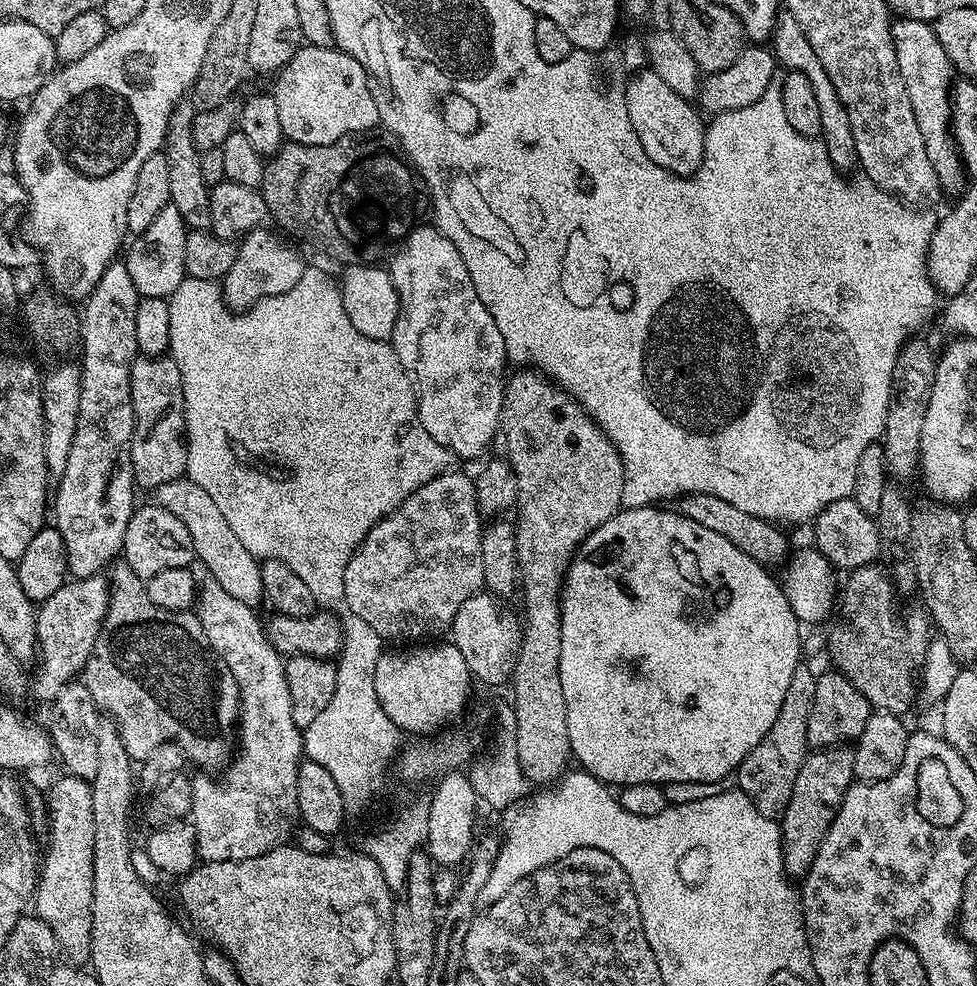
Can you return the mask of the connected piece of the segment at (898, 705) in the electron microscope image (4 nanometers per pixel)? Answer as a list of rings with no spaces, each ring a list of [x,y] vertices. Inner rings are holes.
[[[879,563],[867,564],[861,568],[853,568],[847,573],[848,576],[848,585],[843,585],[842,588],[842,600],[844,596],[844,617],[837,622],[836,625],[832,628],[832,633],[829,631],[826,636],[826,656],[829,656],[832,659],[831,667],[842,673],[842,675],[848,679],[848,681],[856,687],[858,694],[862,694],[862,698],[866,698],[866,702],[870,702],[873,706],[873,709],[878,712],[889,712],[898,717],[903,717],[905,715],[904,711],[912,704],[912,699],[917,699],[918,696],[918,684],[914,679],[912,680],[912,671],[917,671],[918,666],[923,665],[924,659],[926,658],[926,650],[928,649],[928,642],[930,639],[930,633],[928,633],[928,628],[930,632],[930,620],[926,615],[925,609],[923,607],[917,606],[913,612],[908,612],[904,617],[896,616],[896,599],[898,599],[898,593],[893,587],[891,575],[887,571],[884,572],[880,569],[881,565]]]

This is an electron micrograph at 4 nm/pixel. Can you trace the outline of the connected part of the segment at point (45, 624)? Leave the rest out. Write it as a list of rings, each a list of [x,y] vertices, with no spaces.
[[[103,575],[81,576],[65,582],[36,610],[36,643],[40,669],[31,681],[31,695],[50,702],[62,686],[73,683],[83,673],[94,650],[94,642],[108,613],[110,584]]]

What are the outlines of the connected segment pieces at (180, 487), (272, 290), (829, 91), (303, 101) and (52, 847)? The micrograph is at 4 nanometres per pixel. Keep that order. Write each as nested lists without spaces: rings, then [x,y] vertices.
[[[181,478],[174,482],[166,482],[166,486],[155,489],[155,503],[161,508],[170,510],[190,530],[190,538],[194,542],[196,560],[204,563],[209,568],[211,579],[226,590],[226,594],[234,594],[238,602],[246,602],[246,606],[259,609],[265,599],[264,586],[262,584],[261,561],[246,546],[242,546],[242,541],[234,534],[234,529],[226,523],[226,518],[222,510],[218,510],[214,498],[202,490],[191,478]]]
[[[258,227],[241,239],[235,260],[222,278],[221,292],[225,304],[235,311],[245,311],[265,296],[277,296],[292,290],[308,267],[293,241],[273,229],[266,229]]]
[[[787,10],[781,11],[780,15],[776,17],[776,28],[770,37],[770,51],[776,57],[776,63],[781,69],[788,72],[801,72],[810,82],[810,86],[814,86],[814,98],[818,98],[822,139],[824,145],[828,147],[828,156],[832,163],[841,169],[848,168],[851,164],[855,165],[857,159],[854,130],[850,130],[850,118],[846,114],[846,108],[842,106],[826,70],[822,70],[822,64],[818,62],[818,56],[814,54],[810,42],[806,42],[802,28],[798,26],[798,22],[794,22],[794,18]]]
[[[305,43],[294,58],[290,58],[290,62],[275,73],[274,80],[276,89],[271,89],[270,94],[274,102],[278,102],[278,122],[282,122],[285,141],[306,146],[326,146],[330,142],[338,142],[338,138],[343,136],[367,133],[375,129],[375,124],[380,120],[380,106],[367,70],[349,52],[335,46],[323,48]]]
[[[60,774],[48,792],[48,853],[43,853],[34,893],[35,915],[54,932],[69,957],[89,955],[94,890],[94,802],[87,780]]]

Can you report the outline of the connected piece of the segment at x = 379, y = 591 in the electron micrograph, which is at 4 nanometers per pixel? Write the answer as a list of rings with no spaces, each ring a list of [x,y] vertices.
[[[456,471],[443,472],[443,474],[436,476],[430,482],[418,486],[418,490],[414,490],[414,494],[410,494],[410,498],[403,500],[389,516],[379,520],[368,531],[366,538],[356,547],[356,552],[346,566],[343,603],[346,605],[347,611],[353,612],[358,618],[362,618],[362,622],[366,622],[366,626],[378,630],[378,634],[385,642],[392,642],[392,640],[400,640],[396,642],[420,642],[425,638],[443,637],[440,635],[443,632],[445,635],[452,627],[454,614],[458,614],[458,606],[462,606],[462,602],[466,602],[466,598],[470,598],[484,588],[484,575],[482,574],[482,523],[480,524],[482,513],[476,497],[476,485],[471,475],[467,476],[464,472]]]

